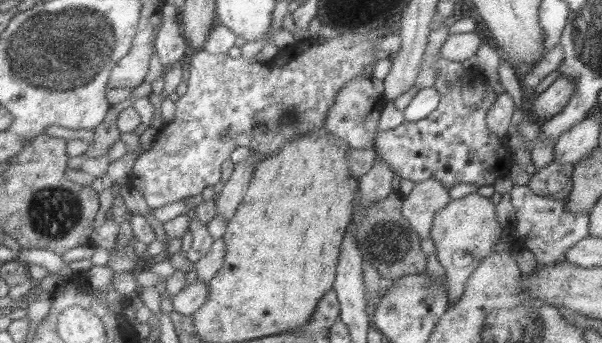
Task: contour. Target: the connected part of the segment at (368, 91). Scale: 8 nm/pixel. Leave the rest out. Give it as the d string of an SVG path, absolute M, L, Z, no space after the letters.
M372 76L354 77L338 90L336 104L328 114L325 127L341 141L347 142L349 148L371 148L377 133L378 116L387 104L383 95L383 80Z

